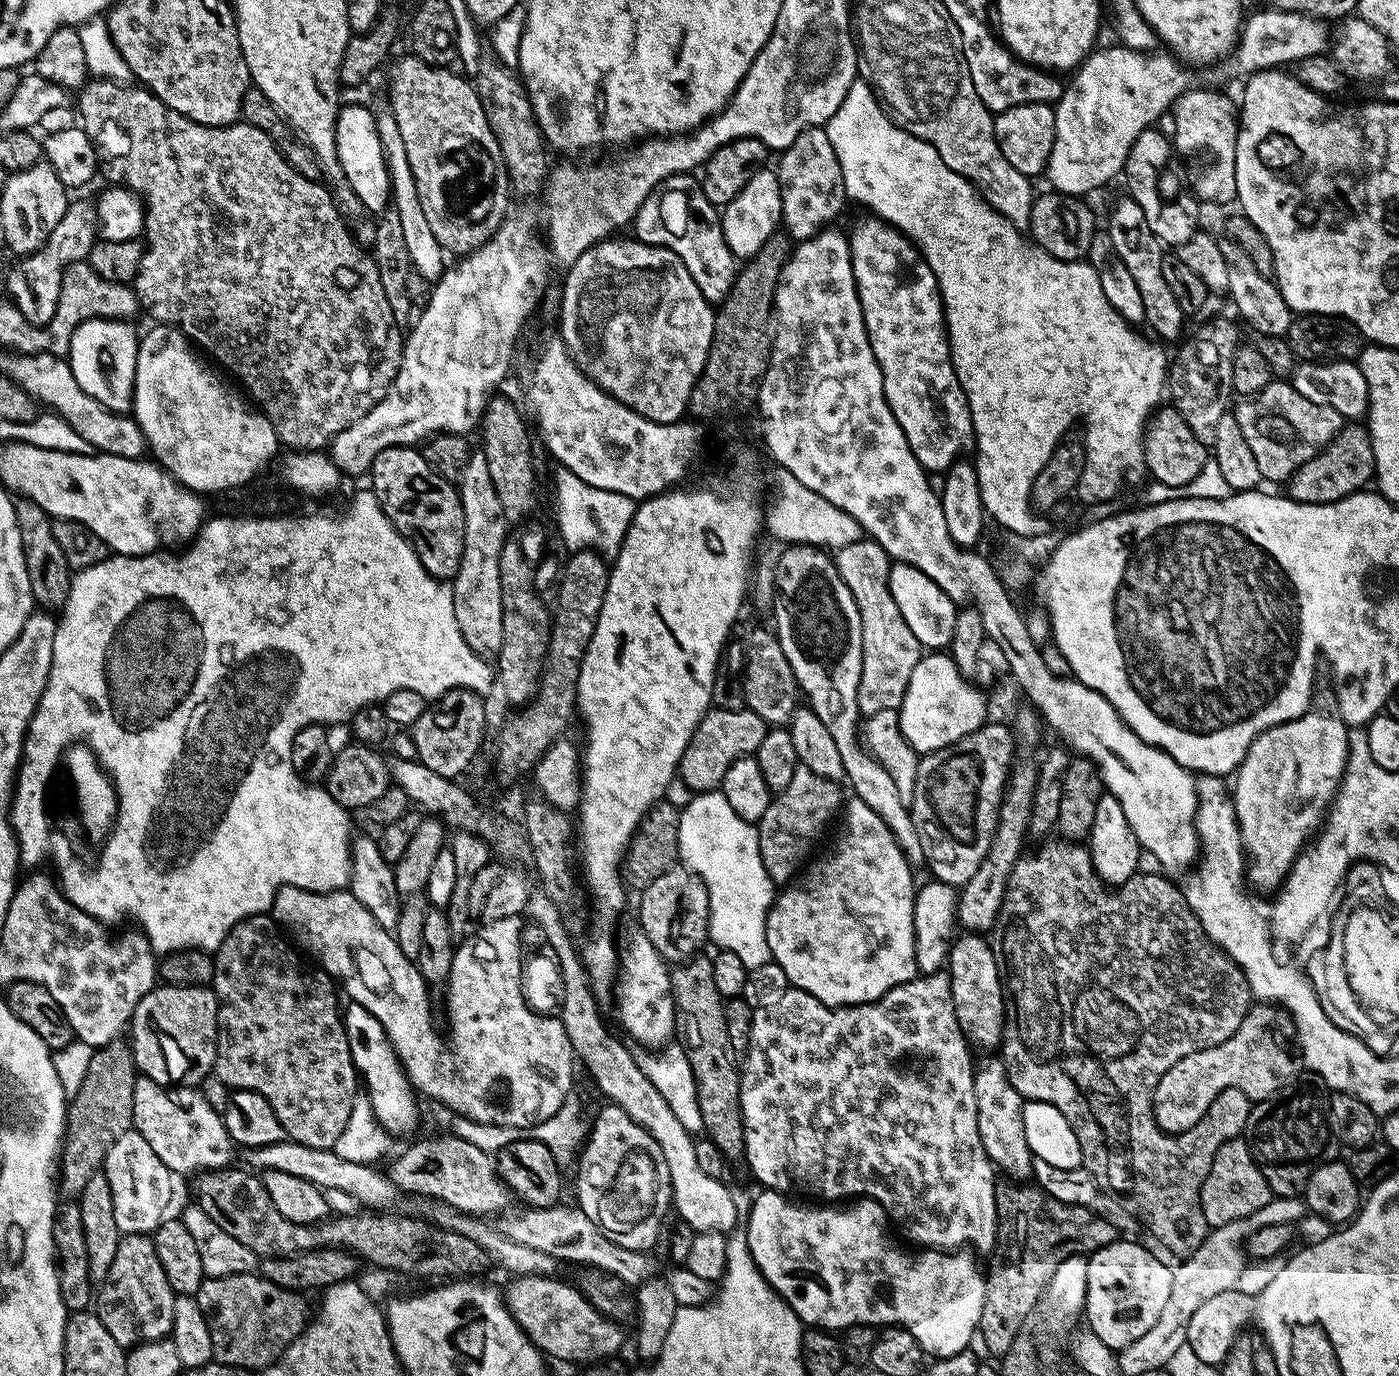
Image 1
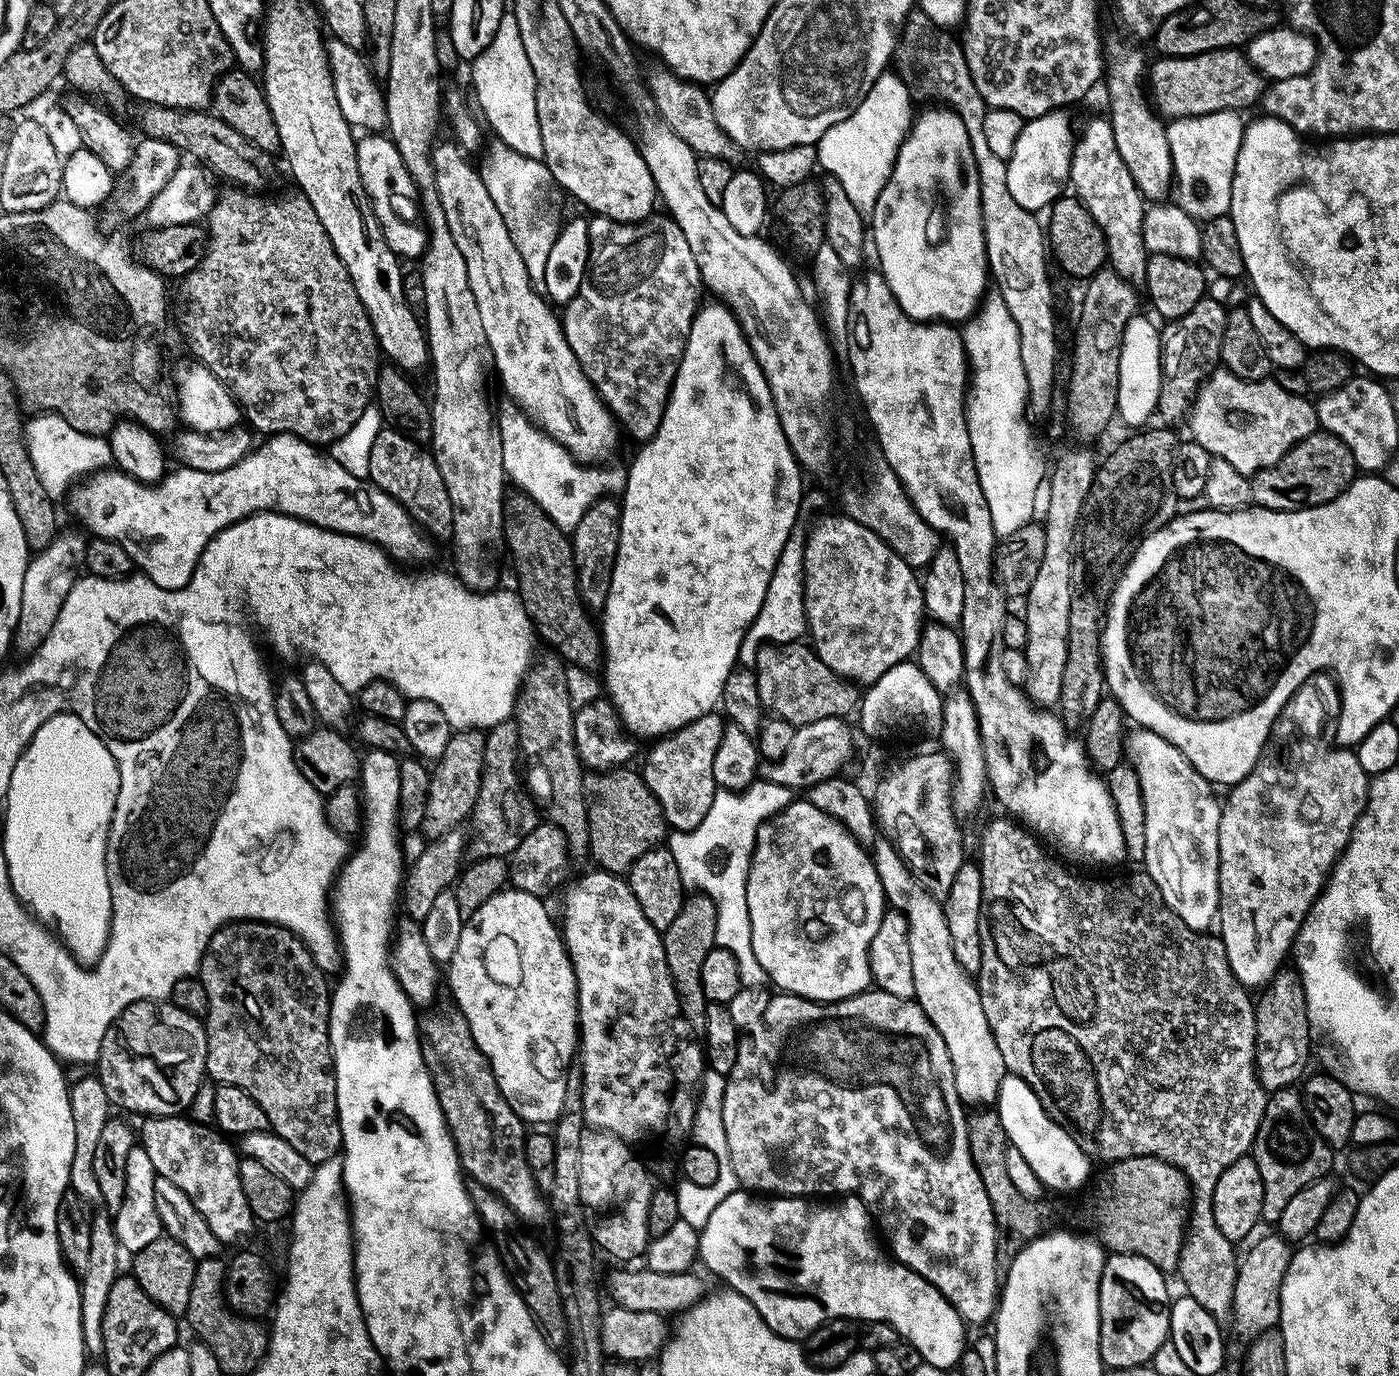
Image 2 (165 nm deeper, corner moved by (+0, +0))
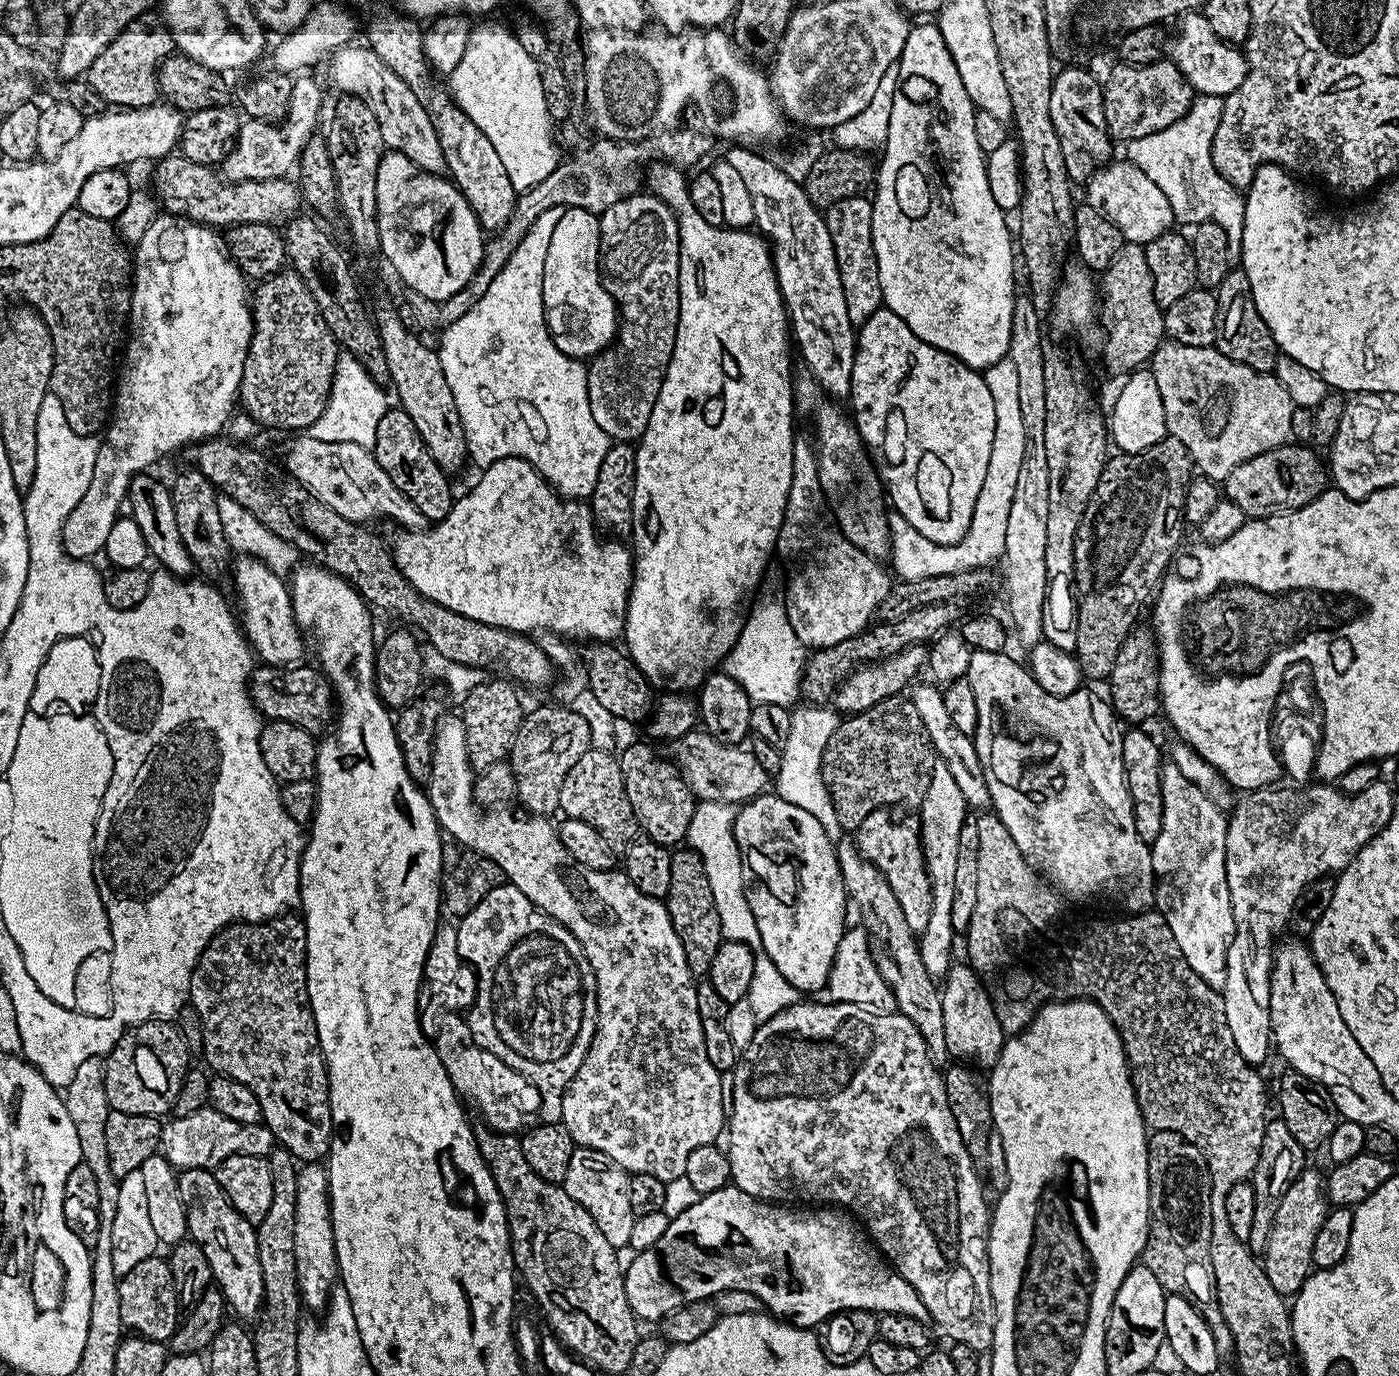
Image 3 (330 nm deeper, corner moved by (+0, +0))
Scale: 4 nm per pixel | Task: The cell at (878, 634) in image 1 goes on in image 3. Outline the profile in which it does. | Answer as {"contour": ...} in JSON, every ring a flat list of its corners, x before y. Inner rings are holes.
{"contour":[[803,434,794,442,794,466,786,514,776,539,776,552,782,559,792,559,788,593,782,596,790,626,805,649,829,648,865,631,873,623,879,604,892,590,893,577,879,559,867,556,839,530,833,530,828,501,818,478,818,462,813,441]]}

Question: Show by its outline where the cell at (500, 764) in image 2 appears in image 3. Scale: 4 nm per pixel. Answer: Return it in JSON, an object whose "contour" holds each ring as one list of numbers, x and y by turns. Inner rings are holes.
{"contour":[[559,703,544,704,541,708,525,711,512,743,510,763,516,775,516,795,519,803,531,815,555,817,560,812,562,782,570,774,570,766,592,747,590,727,581,714]]}

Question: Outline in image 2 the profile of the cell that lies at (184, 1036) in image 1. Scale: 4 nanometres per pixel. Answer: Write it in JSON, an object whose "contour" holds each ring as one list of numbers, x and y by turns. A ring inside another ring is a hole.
{"contour":[[137,1000,123,1012,118,1019,106,1030,106,1038,102,1038,100,1047,100,1059,98,1061,98,1075,102,1086,106,1086,109,1105,125,1108,128,1112,145,1112,145,1117,154,1116,178,1116,187,1113,194,1102,194,1094,198,1094,198,1086,206,1078,204,1067,206,1066,206,1054,208,1053,208,1034,204,1030,201,1017,192,1016,186,1010,168,1000]]}

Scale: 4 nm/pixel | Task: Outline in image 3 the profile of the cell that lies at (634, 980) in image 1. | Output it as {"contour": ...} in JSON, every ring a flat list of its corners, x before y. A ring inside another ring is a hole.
{"contour":[[445,714,440,717,436,733,434,734,434,762,432,763,432,781,426,786,426,795,432,813,436,816,436,822,445,833,448,832,460,844,465,844,465,849,471,850,475,855,485,856,494,862,502,870,505,881,513,884,534,906,539,908,551,918,557,920,584,948,586,958,596,975,596,1033,586,1050,586,1058,582,1058,582,1066,578,1066,578,1074,568,1083,564,1090,562,1098,562,1114,559,1123,570,1130,570,1138,573,1145,581,1148,593,1148,602,1154,606,1154,618,1166,622,1166,625,1172,641,1172,642,1174,654,1174,654,1178,665,1182,680,1180,686,1170,686,1162,698,1146,707,1144,716,1144,721,1139,722,1133,726,1128,726,1084,722,1081,722,1073,714,1070,714,1065,710,1058,706,1058,706,1042,702,1042,702,1022,698,1018,698,998,696,997,696,984,692,971,688,968,686,954,682,950,682,942,678,942,678,934,674,934,672,919,668,913,667,903,663,899,655,896,644,896,634,882,623,870,613,870,610,872,599,872,590,870,585,864,579,864,576,859,562,846,560,834,557,825,547,816,534,816,527,811,511,812,513,809,508,806,500,806,495,810,482,810,481,805,477,804,472,793,472,782,474,779,474,769,470,762,470,754,466,750,466,726,464,725,463,715]]}

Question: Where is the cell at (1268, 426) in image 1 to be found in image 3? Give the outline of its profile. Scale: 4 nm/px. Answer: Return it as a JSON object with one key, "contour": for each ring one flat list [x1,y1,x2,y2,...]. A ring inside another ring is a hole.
{"contour":[[1175,342,1158,346,1150,361,1150,371,1154,382,1158,382,1158,394,1162,394,1167,435,1178,438,1178,442,1186,446,1193,465,1211,480,1222,482,1230,470,1234,470,1234,466,1242,466,1242,462,1258,454,1266,454,1266,450,1274,450,1289,443,1294,405,1290,394,1286,394,1282,382,1278,382,1274,374,1250,370,1250,366,1242,366,1226,358,1226,354,1222,354,1215,346,1199,348]]}

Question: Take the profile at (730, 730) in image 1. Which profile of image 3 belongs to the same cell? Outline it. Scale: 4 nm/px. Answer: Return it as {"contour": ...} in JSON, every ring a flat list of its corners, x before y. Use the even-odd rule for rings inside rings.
{"contour":[[632,744,624,753,619,753,620,769,622,770,622,782,626,782,626,798,630,798,630,806,636,815,639,831,647,839,665,846,680,846,685,843,690,826,690,818,694,814,698,800,693,796,692,789,681,776,679,768,671,759,663,760,655,756,644,744]]}

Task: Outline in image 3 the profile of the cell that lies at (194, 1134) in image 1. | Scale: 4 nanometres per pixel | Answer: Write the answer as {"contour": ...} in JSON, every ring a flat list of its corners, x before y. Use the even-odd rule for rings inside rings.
{"contour":[[186,1168,179,1173,180,1197,188,1223,188,1236,194,1243,200,1245,202,1254,206,1254,206,1262,212,1271,215,1287,220,1289,224,1296,224,1303,230,1309,233,1317,241,1321,255,1321,261,1315,264,1307,264,1287,262,1286,262,1262,258,1262,258,1238,256,1237,256,1225,246,1222,238,1210,226,1198,222,1186,216,1180,215,1171,207,1168]]}

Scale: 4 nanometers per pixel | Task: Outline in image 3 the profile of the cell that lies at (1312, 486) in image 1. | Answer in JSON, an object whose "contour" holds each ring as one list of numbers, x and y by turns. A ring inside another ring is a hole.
{"contour":[[1289,442,1280,448,1266,450,1242,466,1234,466,1230,474,1222,481,1223,495,1234,506,1241,507,1245,517,1259,518,1275,516,1297,508,1305,508,1311,500,1317,500,1330,484,1330,472,1320,461,1321,453,1315,447,1304,442]]}

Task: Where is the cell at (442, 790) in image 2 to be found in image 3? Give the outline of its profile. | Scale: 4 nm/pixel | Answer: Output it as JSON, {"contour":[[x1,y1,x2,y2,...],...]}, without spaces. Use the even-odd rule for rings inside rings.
{"contour":[[485,678,463,697,462,715,466,726,466,750,477,773,486,770,486,766,492,766,494,762,505,759,512,751,512,743,526,711,525,705,520,705,520,696,516,693,515,687,517,688,517,685,508,678,505,680]]}

